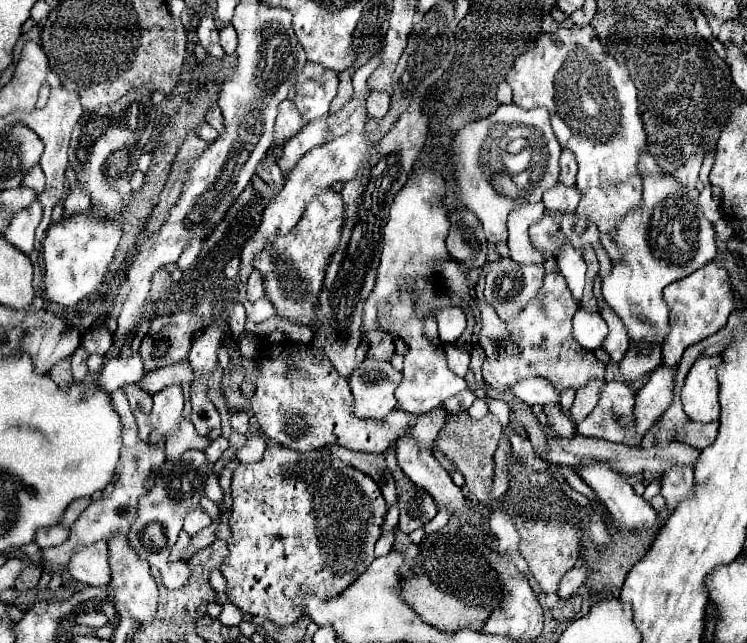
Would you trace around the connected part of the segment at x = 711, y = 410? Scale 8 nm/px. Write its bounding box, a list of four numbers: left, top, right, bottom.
[681,356,721,422]

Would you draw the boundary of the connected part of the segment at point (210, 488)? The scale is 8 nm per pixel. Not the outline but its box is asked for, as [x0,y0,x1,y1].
[205,472,223,504]

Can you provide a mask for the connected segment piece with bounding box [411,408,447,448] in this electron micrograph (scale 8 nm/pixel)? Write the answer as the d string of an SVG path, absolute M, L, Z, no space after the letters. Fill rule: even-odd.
M437 408L437 410L421 416L421 418L417 420L417 424L413 426L411 436L413 436L419 444L433 448L433 446L435 446L435 438L437 438L437 434L439 434L439 430L441 430L441 424L443 424L445 414L447 414L445 408Z

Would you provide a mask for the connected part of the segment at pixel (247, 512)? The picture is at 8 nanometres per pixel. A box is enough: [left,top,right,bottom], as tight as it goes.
[221,446,387,626]

